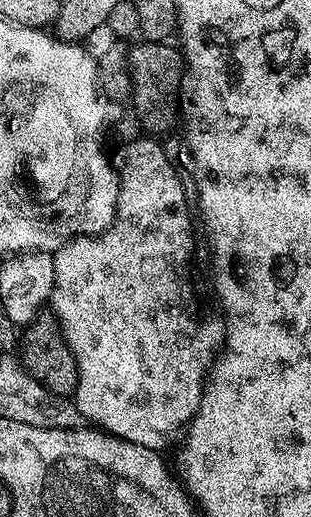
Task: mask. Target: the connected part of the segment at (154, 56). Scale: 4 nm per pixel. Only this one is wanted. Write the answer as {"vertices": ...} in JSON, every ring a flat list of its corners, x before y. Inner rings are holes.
{"vertices":[[138,41,128,47,129,81,133,88,133,102,141,113,141,122,148,133,162,136,179,122,179,95,181,92,181,75,185,72,183,55,176,45,168,41],[137,45,138,46,133,46],[173,45,173,46,169,46]]}

